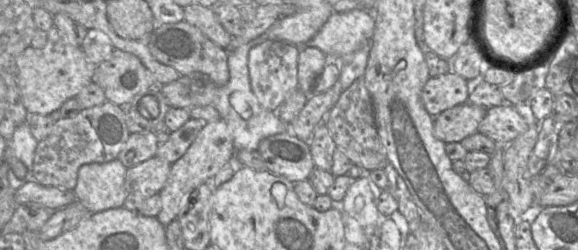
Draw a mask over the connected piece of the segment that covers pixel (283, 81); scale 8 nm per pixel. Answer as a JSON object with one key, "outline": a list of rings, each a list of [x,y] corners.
{"outline":[[[266,40],[249,51],[248,70],[251,90],[267,110],[276,112],[284,100],[298,88],[298,57],[300,48],[289,43]]]}

